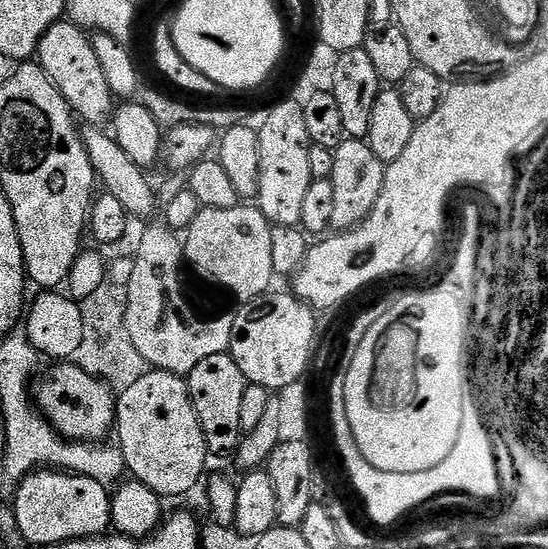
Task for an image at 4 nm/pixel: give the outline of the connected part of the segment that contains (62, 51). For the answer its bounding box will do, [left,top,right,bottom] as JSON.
[37,21,117,127]

